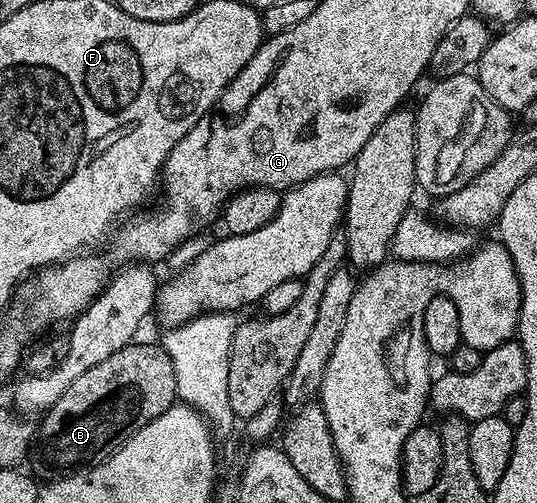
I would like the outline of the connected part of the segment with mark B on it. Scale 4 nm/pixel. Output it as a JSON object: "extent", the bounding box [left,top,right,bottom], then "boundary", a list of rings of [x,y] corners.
{"extent":[29,343,177,482],"boundary":[[[139,343],[127,344],[117,350],[117,354],[109,354],[105,362],[97,362],[93,370],[85,370],[85,374],[81,374],[81,378],[77,378],[77,382],[73,382],[73,386],[69,386],[61,398],[57,398],[54,406],[47,409],[42,417],[43,425],[40,423],[37,428],[37,451],[29,460],[30,471],[40,481],[50,482],[64,475],[65,470],[82,470],[100,460],[106,460],[133,433],[153,422],[153,418],[168,412],[171,405],[176,403],[177,378],[169,354],[158,343]]]}

